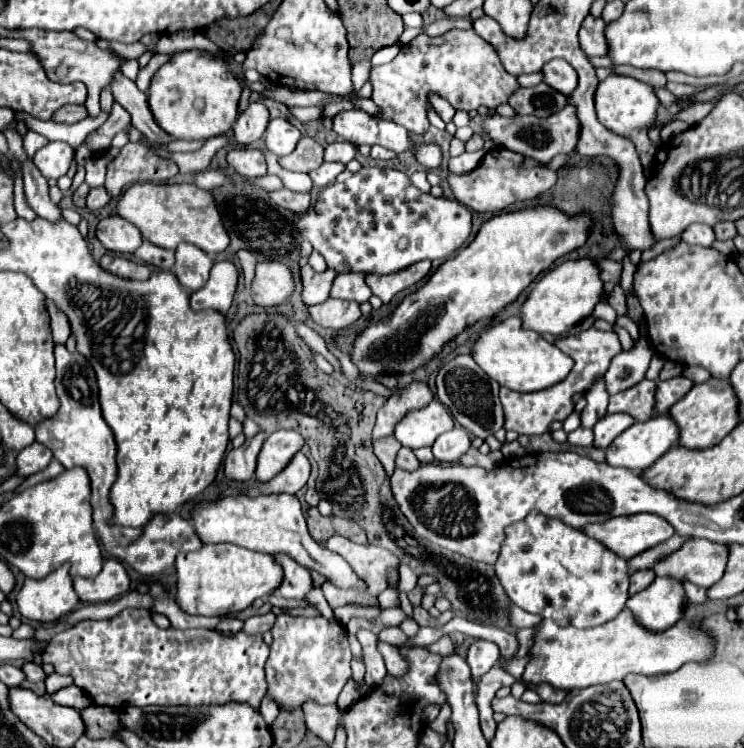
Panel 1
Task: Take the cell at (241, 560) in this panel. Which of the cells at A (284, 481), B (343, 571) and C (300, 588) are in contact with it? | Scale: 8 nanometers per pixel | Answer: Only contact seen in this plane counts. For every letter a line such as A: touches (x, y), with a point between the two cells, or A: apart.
A: apart
B: touches (240, 546)
C: touches (282, 571)

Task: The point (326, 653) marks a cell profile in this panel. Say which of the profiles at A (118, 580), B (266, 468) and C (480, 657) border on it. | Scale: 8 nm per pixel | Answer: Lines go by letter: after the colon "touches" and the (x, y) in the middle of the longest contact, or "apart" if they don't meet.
A: apart
B: apart
C: apart

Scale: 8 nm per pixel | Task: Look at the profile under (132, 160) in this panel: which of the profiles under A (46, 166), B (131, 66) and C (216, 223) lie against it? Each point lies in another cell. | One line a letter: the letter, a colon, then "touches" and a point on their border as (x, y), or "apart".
A: apart
B: apart
C: touches (142, 181)

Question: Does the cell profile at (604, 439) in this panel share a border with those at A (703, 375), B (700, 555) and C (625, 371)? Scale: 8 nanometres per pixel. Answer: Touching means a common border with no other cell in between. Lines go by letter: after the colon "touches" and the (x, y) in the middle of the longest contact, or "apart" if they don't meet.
A: apart
B: apart
C: apart

